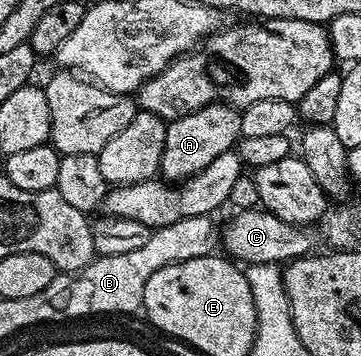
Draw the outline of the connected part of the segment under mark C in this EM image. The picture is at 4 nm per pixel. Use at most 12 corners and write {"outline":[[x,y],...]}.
{"outline":[[257,208],[231,215],[222,250],[240,264],[313,253],[315,229]]}

